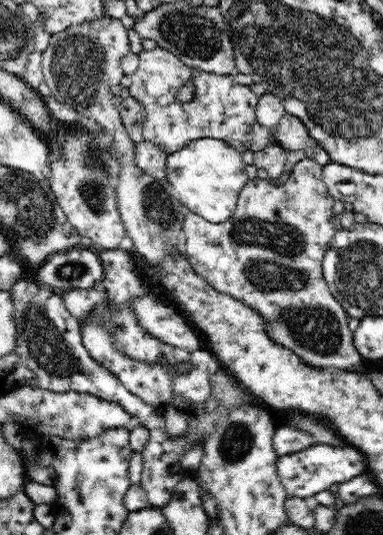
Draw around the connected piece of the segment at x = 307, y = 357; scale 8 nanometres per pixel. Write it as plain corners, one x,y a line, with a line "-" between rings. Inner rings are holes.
305,158
301,162
297,162
293,166
293,171
287,181
280,186
275,186
268,180
250,180
245,183
245,186
241,189
236,207
234,208
231,218
228,218
225,222
212,223
195,213
189,213
184,222
183,238
183,251
184,255
189,261
190,268
195,271
195,274
202,276
213,290
220,292
221,294
229,294
235,300
240,300
243,304
254,308
267,322
266,333
269,334
269,338
275,343
284,346
294,352
303,363
311,366
323,366
323,368
329,368
329,366
335,366
335,368
351,368
351,370
365,370
365,360
358,353
355,348
352,331
349,329
347,319
349,316
345,312
345,309
339,304
336,298
333,298
331,291
328,289
327,283
324,281
322,273
322,260
327,256
327,246
330,246
330,241
334,238
336,227
333,224
333,197
327,190
326,184
323,182
323,167
316,161

